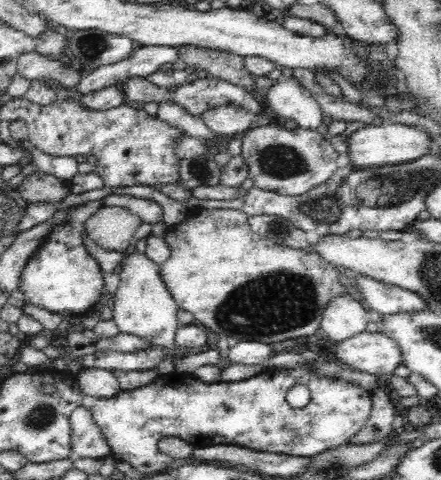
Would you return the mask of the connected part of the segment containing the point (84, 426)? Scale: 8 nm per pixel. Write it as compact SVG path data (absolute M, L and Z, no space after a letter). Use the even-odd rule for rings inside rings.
M78 407L71 414L72 452L69 458L104 459L111 456L110 446L102 431L92 419L91 412L86 407Z

